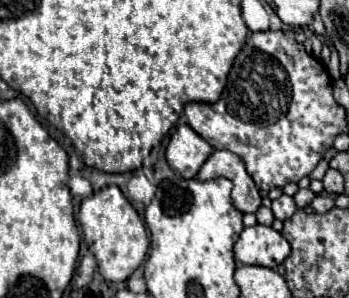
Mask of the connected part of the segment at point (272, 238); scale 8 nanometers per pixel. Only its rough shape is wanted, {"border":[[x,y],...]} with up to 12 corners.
{"border":[[273,227],[243,229],[239,263],[275,269],[291,245]]}

